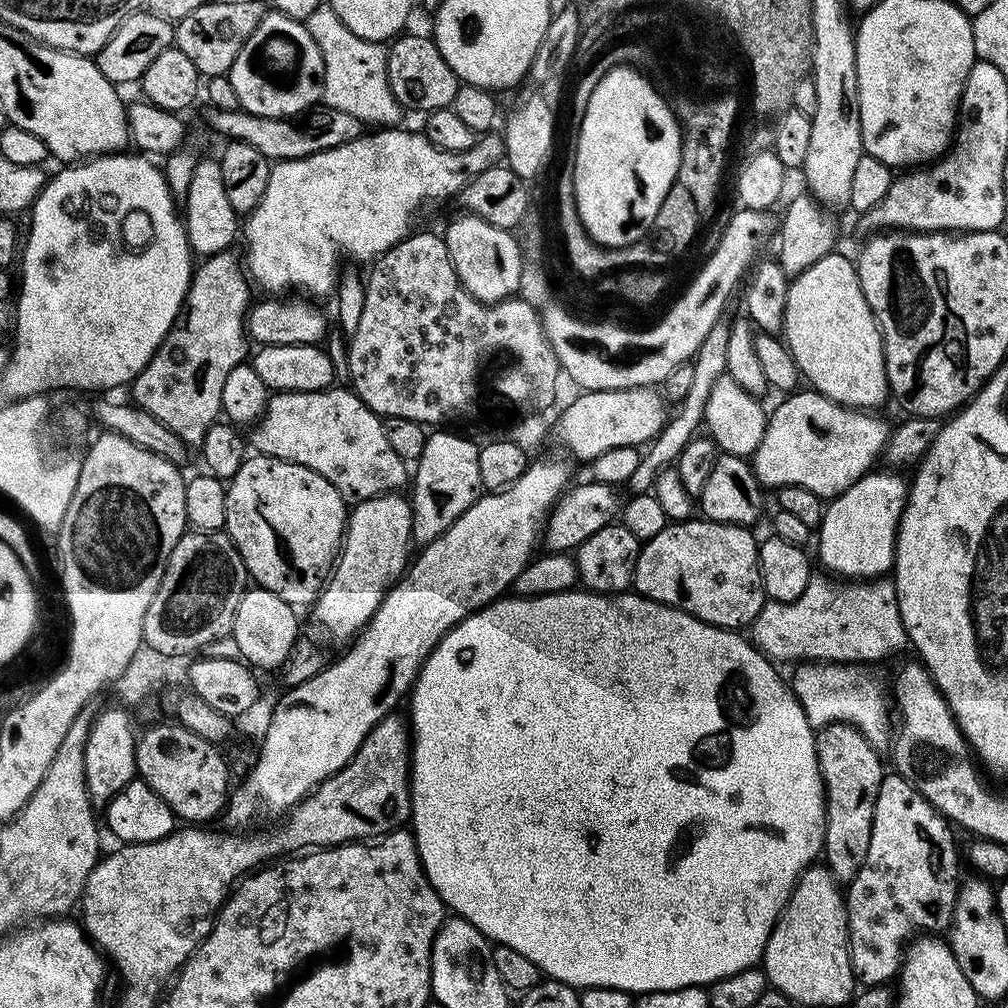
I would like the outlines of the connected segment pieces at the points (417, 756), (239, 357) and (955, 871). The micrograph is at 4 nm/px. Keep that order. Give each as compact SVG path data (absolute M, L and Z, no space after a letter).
M569 590L569 591L567 591L567 592L559 592L559 593L558 593L558 594L546 594L546 595L545 595L545 596L517 596L517 595L513 595L513 596L512 596L512 597L511 597L511 599L512 599L512 600L508 600L508 599L509 599L509 598L501 598L501 599L498 599L498 600L494 600L494 601L492 601L492 603L490 603L490 604L488 604L488 605L486 605L486 607L484 607L484 608L481 608L481 609L480 609L480 611L479 611L479 613L478 613L478 614L473 614L473 615L470 615L470 616L467 616L467 617L466 617L466 619L465 619L465 620L463 620L463 622L462 622L462 623L461 623L461 624L457 624L457 625L456 625L456 627L454 627L454 628L451 628L451 629L450 629L450 631L449 631L449 632L447 632L447 633L446 633L446 634L445 634L445 636L444 636L444 637L443 637L443 638L441 638L441 640L440 640L440 643L439 643L439 644L437 644L437 646L436 646L436 648L435 648L435 650L433 650L433 652L431 652L431 654L429 654L429 656L427 656L427 658L426 658L426 659L425 659L425 660L424 660L424 664L423 664L423 666L422 666L422 667L420 667L420 672L419 672L419 674L418 674L418 675L416 675L416 681L415 681L415 683L414 683L414 684L413 684L413 685L412 685L412 687L411 687L411 689L410 689L410 701L411 701L411 700L412 700L412 720L411 720L411 719L410 719L410 791L411 791L411 794L412 794L412 815L411 815L411 817L410 817L410 831L411 831L411 833L412 833L412 835L413 835L413 836L415 836L415 838L416 838L416 849L417 849L417 850L418 850L418 854L419 854L419 855L420 855L420 861L421 861L421 862L422 862L422 866L423 866L423 867L424 867L424 873L426 873L426 874L427 874L427 876L428 876L428 881L430 881L430 882L431 882L431 883L432 883L432 885L433 885L433 886L434 886L434 890L435 890L435 891L436 891L436 892L437 892L437 894L438 894L438 895L439 895L439 896L440 896L440 898L441 898L441 900L443 900L443 901L444 901L444 903L445 903L445 905L447 905L447 907L448 907L448 908L449 908L449 909L451 909L451 911L452 911L452 908L453 908L453 910L454 910L454 911L456 911L456 912L453 912L453 913L455 913L455 915L456 915L456 916L457 916L457 917L459 917L459 919L461 919L461 920L468 920L468 921L469 921L469 922L470 922L470 923L471 923L471 924L473 924L473 925L474 925L474 926L478 926L478 930L479 930L479 931L480 931L480 932L482 932L482 933L484 933L484 935L485 935L485 936L487 936L487 937L488 937L488 939L489 939L489 941L492 941L492 942L495 942L495 943L496 943L496 944L497 944L497 945L504 945L504 946L506 946L506 947L512 947L512 948L513 948L513 949L514 949L514 950L516 950L516 951L518 951L518 952L520 952L520 954L524 954L524 955L525 955L525 956L526 956L526 958L528 958L528 959L529 959L529 960L530 960L530 961L531 961L531 962L534 962L534 966L536 966L536 967L537 967L537 968L538 968L538 969L540 969L540 971L541 971L541 973L543 973L543 975L544 975L544 976L545 976L545 977L548 977L548 978L551 978L551 979L553 979L553 980L561 980L561 981L562 981L562 983L564 983L564 984L570 984L570 985L572 985L572 987L573 987L573 988L575 988L575 989L577 989L577 990L583 990L583 989L586 989L586 988L617 988L617 989L618 989L618 990L622 990L622 991L623 991L623 992L631 992L631 993L633 993L633 994L643 994L643 993L646 993L646 992L673 992L673 991L674 991L674 990L678 990L678 989L679 989L679 988L685 988L685 987L686 987L686 986L694 986L694 985L695 985L695 984L699 984L699 985L701 985L701 986L710 986L710 985L712 985L712 983L714 983L714 982L715 982L715 980L721 980L721 979L722 979L722 978L726 978L726 977L727 977L727 976L729 976L729 975L730 975L730 974L734 974L734 973L735 973L735 972L741 972L741 971L742 971L742 970L746 970L746 969L747 969L747 968L750 968L750 967L753 967L753 965L755 965L755 964L756 964L756 963L757 963L757 961L759 961L759 960L760 960L760 959L761 959L761 957L763 957L763 954L764 954L764 947L765 947L765 946L767 946L767 945L768 945L768 939L769 939L769 938L770 938L770 936L771 936L771 934L772 934L772 929L773 929L773 928L775 928L775 927L776 927L776 923L777 923L777 921L778 921L778 920L779 920L779 919L780 919L780 917L781 917L781 915L782 915L782 913L783 913L783 911L784 911L784 909L785 909L785 907L786 907L786 905L787 905L787 904L788 904L788 902L789 902L789 901L790 901L790 900L791 900L791 898L792 898L792 894L793 894L793 892L795 892L795 890L796 890L796 885L797 885L797 884L799 884L799 883L800 883L800 881L801 881L801 879L802 879L802 877L803 877L803 875L804 875L804 873L805 873L805 872L807 872L807 871L808 871L808 869L809 869L809 868L811 868L811 867L813 867L813 865L815 865L815 864L816 864L816 863L817 863L817 860L816 860L816 855L818 855L818 857L819 857L819 856L820 856L820 855L821 855L821 853L823 853L823 851L824 851L824 828L825 828L825 805L826 805L826 791L825 791L825 787L824 787L824 780L823 780L823 778L822 778L822 776L821 776L821 775L820 775L820 768L819 768L819 760L818 760L818 758L817 758L817 757L816 757L816 732L815 732L815 731L814 731L814 729L813 729L813 727L812 727L812 725L811 725L811 724L809 724L809 722L808 722L808 719L807 719L807 718L806 718L806 714L805 714L805 713L804 713L804 711L803 711L803 710L802 710L802 706L801 706L801 705L800 705L800 703L799 703L799 702L798 702L798 698L797 698L797 697L796 697L796 693L795 693L795 692L793 692L793 691L792 691L792 689L791 689L791 687L789 687L789 685L788 685L788 684L787 684L787 683L786 683L786 680L785 680L785 677L784 677L784 680L783 680L783 678L782 678L782 677L780 677L780 676L779 676L779 674L778 674L778 673L776 673L776 668L777 668L777 665L776 665L776 664L775 664L775 663L772 663L772 662L771 662L771 661L770 661L770 660L768 660L768 658L767 658L767 657L766 657L766 656L764 656L764 654L763 654L763 653L762 653L762 652L760 652L760 650L759 650L759 649L758 649L758 648L757 648L757 647L756 647L756 645L755 645L755 644L753 644L753 643L752 643L752 641L751 641L751 639L748 639L748 638L745 638L745 637L744 637L744 640L743 640L743 638L742 638L742 637L740 637L740 635L741 635L741 633L740 633L740 632L739 632L739 631L736 631L736 630L729 630L729 629L727 629L727 628L715 628L715 627L714 627L714 625L712 625L712 624L707 624L707 623L706 623L706 622L702 622L702 621L701 621L701 620L699 620L699 619L698 619L698 618L697 618L697 617L696 617L696 616L692 616L692 615L691 615L691 614L690 614L690 613L689 613L689 612L684 612L684 611L683 611L683 610L682 610L682 609L680 609L680 608L672 608L672 607L670 607L670 606L669 606L669 605L668 605L668 604L659 604L659 603L658 603L658 602L654 602L654 601L653 601L653 600L647 600L647 599L646 599L646 597L644 597L644 596L638 596L638 595L635 595L635 594L601 594L601 593L599 593L599 592L590 592L590 591L587 591L587 590Z
M231 251L219 252L207 257L204 264L195 269L192 284L184 299L184 306L175 324L168 331L168 337L160 343L160 349L130 385L130 391L137 405L150 413L162 427L184 440L188 446L198 446L206 438L206 430L217 423L222 416L222 386L230 378L234 366L245 363L250 345L246 331L246 317L253 303L252 292L248 289L249 277L246 268L232 257Z
M899 774L885 775L881 782L881 789L878 790L877 801L874 804L873 814L873 830L870 832L870 848L869 854L866 855L865 864L861 868L861 872L854 881L847 887L846 903L848 906L848 946L852 950L852 969L856 975L857 981L864 986L887 985L892 976L895 977L899 973L902 957L906 951L906 945L913 938L921 934L940 934L951 925L952 915L956 912L956 897L958 889L961 887L960 880L960 860L962 864L962 856L956 853L956 840L952 837L953 829L950 827L949 821L945 820L932 803L924 797L909 780L905 780Z

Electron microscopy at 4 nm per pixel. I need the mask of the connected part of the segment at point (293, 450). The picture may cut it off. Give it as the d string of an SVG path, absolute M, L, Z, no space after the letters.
M337 386L329 387L325 391L321 392L292 392L292 391L277 391L275 395L268 401L268 407L263 416L260 417L258 423L251 429L252 440L250 436L250 444L252 444L257 453L261 456L273 456L279 460L289 460L295 464L301 464L306 466L310 470L314 470L318 474L322 474L322 478L326 478L332 483L335 488L344 495L345 501L348 502L359 502L361 500L369 500L375 496L382 496L385 492L396 492L404 483L407 485L410 480L410 468L409 465L402 459L398 458L398 454L394 454L394 449L390 447L390 441L386 439L386 430L384 429L381 417L377 416L376 413L369 410L364 405L359 396L355 392L349 390L347 387L336 388Z

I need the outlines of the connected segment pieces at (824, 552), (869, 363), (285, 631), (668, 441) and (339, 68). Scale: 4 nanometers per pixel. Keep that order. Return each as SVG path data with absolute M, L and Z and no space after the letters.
M869 471L867 476L854 482L854 486L847 488L841 496L831 497L823 509L814 545L821 562L829 568L827 571L833 577L863 582L893 571L896 530L900 526L904 505L908 502L910 484L896 473L899 471L876 471Z
M833 254L822 258L818 262L814 262L814 266L810 266L810 270L806 270L802 274L798 274L789 283L788 297L786 298L784 327L782 331L782 339L787 344L792 356L796 360L796 364L800 368L801 377L805 381L809 380L811 387L817 392L821 392L827 400L833 400L836 404L843 404L845 408L854 408L857 410L876 410L884 399L889 399L888 378L886 376L886 362L884 361L884 339L880 333L880 327L876 325L874 314L870 310L870 306L866 302L866 298L862 294L862 286L860 279L856 273L856 265L851 259L847 260L844 256Z
M259 586L247 589L238 602L238 610L234 614L230 640L236 643L236 648L241 657L253 669L278 668L283 669L291 658L292 651L296 648L296 635L300 632L300 626L296 622L297 609L291 604L282 602L278 594Z
M721 318L718 323L714 324L710 333L706 334L705 341L699 346L696 355L692 360L692 368L694 370L693 381L691 387L677 407L677 414L669 417L665 423L663 430L656 436L655 440L647 447L648 452L641 455L640 462L634 473L624 485L625 491L629 495L640 495L651 491L655 487L658 474L662 469L671 467L682 450L687 446L696 435L696 430L703 425L705 416L706 402L709 401L710 390L713 389L714 382L725 375L727 343L730 340L730 322Z
M327 4L319 7L306 23L322 52L323 105L343 110L365 124L376 124L372 126L389 128L399 125L404 109L389 86L387 47L379 41L359 38Z

